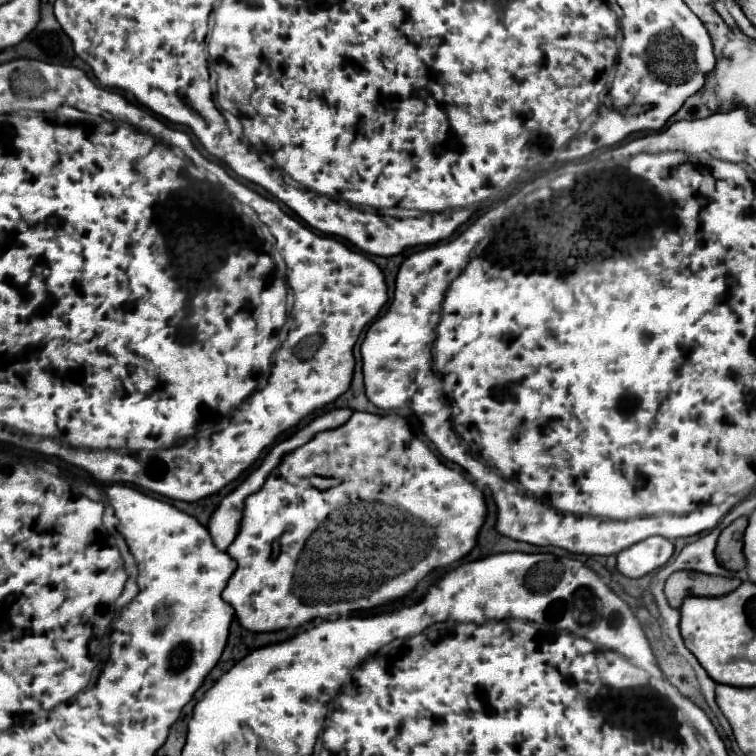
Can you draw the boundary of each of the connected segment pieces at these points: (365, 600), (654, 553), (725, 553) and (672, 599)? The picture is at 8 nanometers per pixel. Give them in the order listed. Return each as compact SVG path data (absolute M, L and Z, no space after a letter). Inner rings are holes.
M354 411L352 417L344 425L336 429L320 431L302 447L286 453L282 461L278 463L278 467L268 475L268 481L262 485L262 489L246 497L240 531L226 551L238 563L238 569L234 571L234 577L228 581L226 589L222 591L222 599L234 607L240 627L254 631L254 633L298 629L316 619L338 619L338 617L348 617L356 611L372 611L384 605L392 605L392 603L408 599L416 591L416 587L428 577L432 569L448 567L464 559L476 547L478 533L486 521L486 515L488 515L488 505L486 505L482 489L478 489L460 471L454 471L452 467L444 465L430 451L430 447L412 431L412 425L404 415L400 413L374 415L366 411ZM312 483L338 483L338 485L318 489Z
M648 537L618 553L618 571L626 577L644 577L646 573L662 567L674 553L672 541L664 537Z
M740 517L732 521L718 537L718 547L716 547L716 557L720 565L732 571L740 571L746 567L744 551L742 551L742 535L746 529L746 517Z
M676 571L668 577L664 593L672 607L680 607L682 599L688 595L724 595L740 585L738 577L706 575L700 571Z

